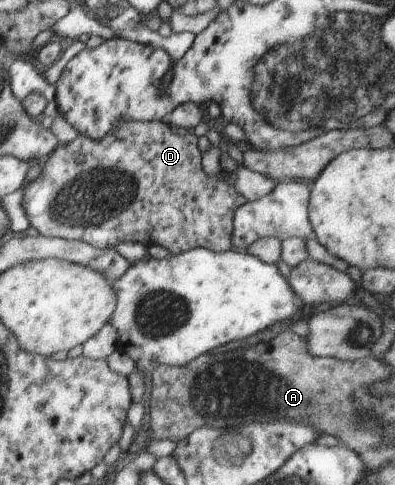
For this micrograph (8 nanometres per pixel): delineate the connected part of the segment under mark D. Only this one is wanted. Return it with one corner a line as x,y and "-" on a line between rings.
165,120
124,121
118,124
116,128
112,128
110,132
107,132
104,138
96,140
84,135
78,135
69,143
60,144
54,152
43,160
44,168
42,168
40,176
24,188
22,206
24,206
24,212
26,212
30,226
36,228
43,237
57,236
57,226
64,226
64,228
74,228
76,226
76,241
87,242
99,249
114,248
120,242
140,242
142,244
146,241
149,246
164,246
170,252
169,256
178,256
178,254
184,254
184,252
194,250
194,248
206,248
206,250
217,253
226,252
234,248
232,242
234,213
237,208
246,204
247,200
238,192
235,186
224,181
222,173
218,174
218,176
209,177
202,168
201,157
202,152
198,149
198,137
191,130
172,132

